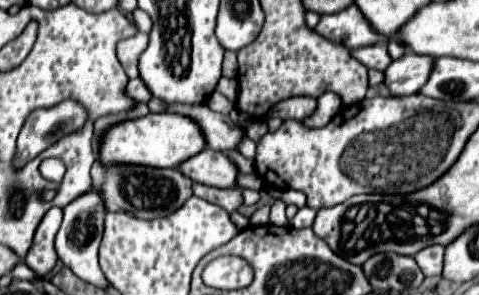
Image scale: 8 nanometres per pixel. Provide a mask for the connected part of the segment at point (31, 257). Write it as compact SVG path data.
M51 207L43 221L39 223L37 231L35 231L35 239L33 239L33 247L29 249L29 255L25 257L25 263L31 267L31 271L35 273L37 279L43 279L51 273L51 269L57 263L57 251L53 247L55 241L55 233L61 225L61 209L59 207Z

